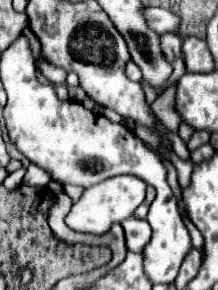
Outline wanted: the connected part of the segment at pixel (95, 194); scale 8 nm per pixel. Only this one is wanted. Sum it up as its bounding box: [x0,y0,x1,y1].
[66,176,146,236]

